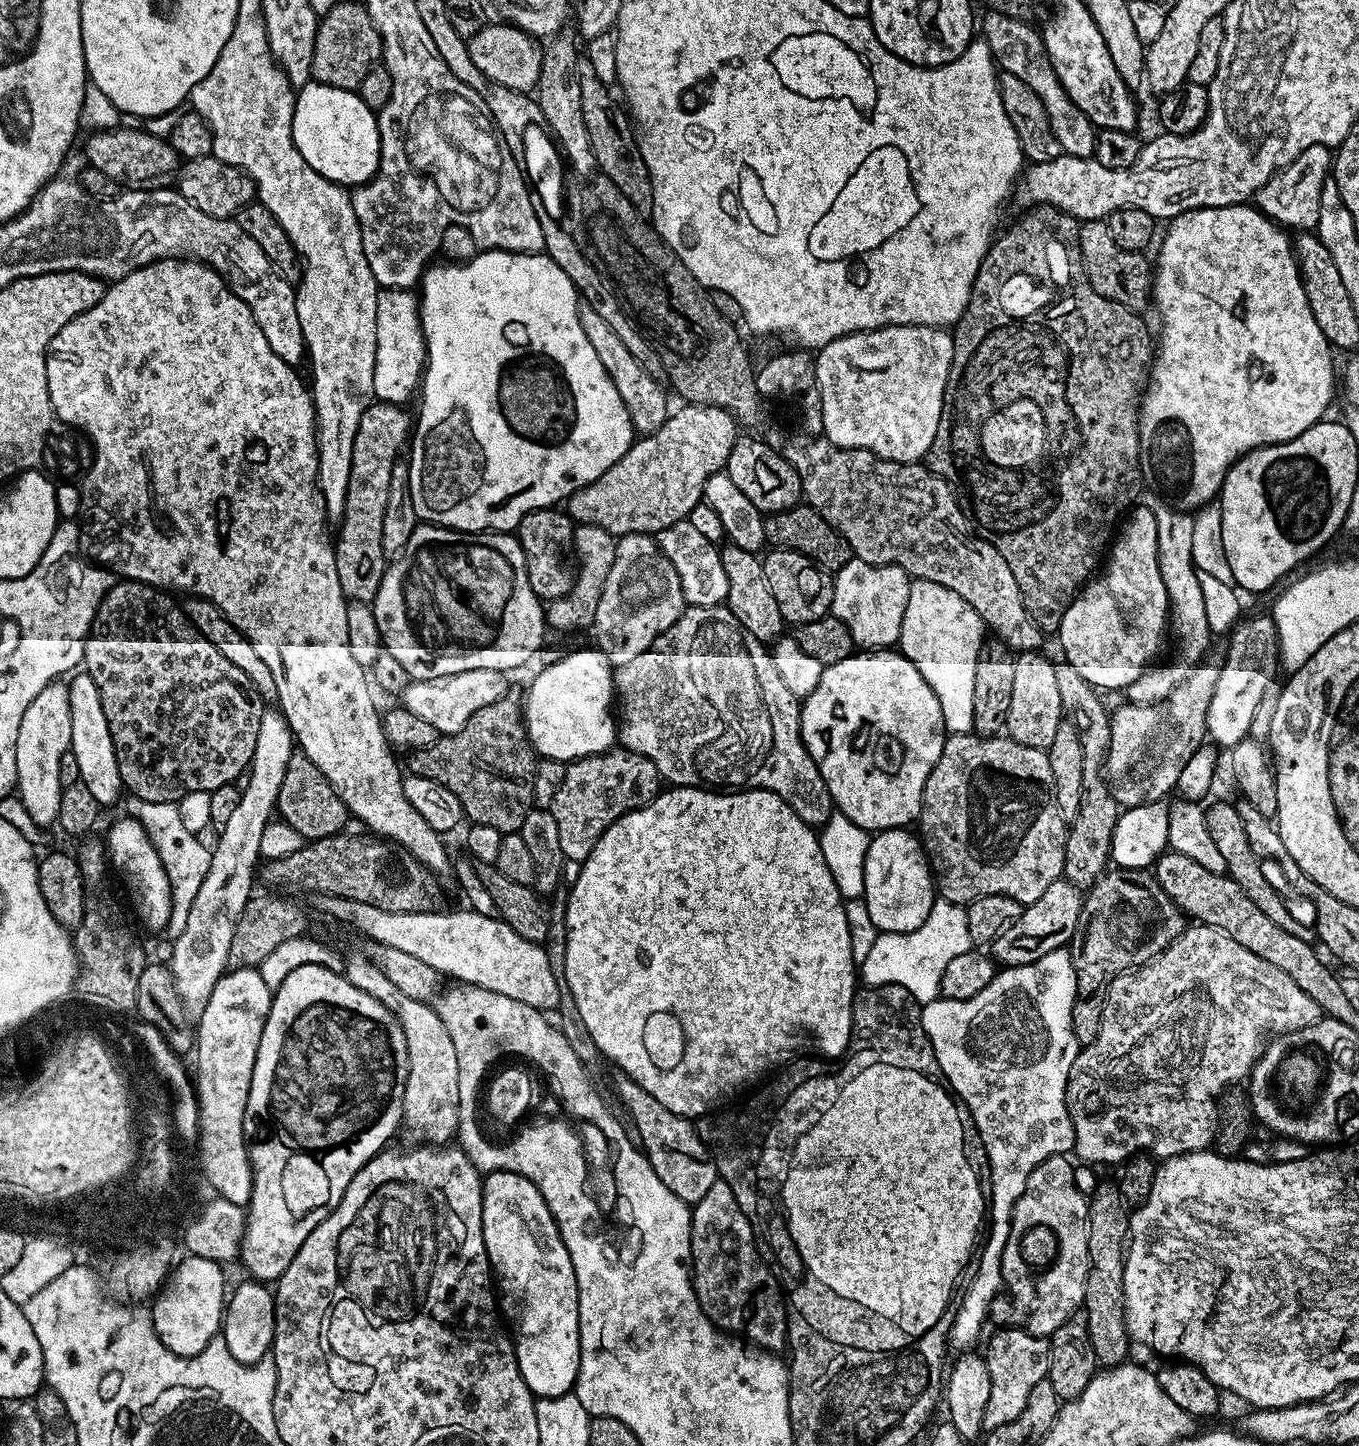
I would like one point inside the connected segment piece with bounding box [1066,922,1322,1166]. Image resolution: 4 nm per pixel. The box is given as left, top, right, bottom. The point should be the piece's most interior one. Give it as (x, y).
(1176, 1031)

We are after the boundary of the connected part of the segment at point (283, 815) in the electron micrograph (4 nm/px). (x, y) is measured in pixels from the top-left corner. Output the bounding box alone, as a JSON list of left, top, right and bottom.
[276,754,350,841]

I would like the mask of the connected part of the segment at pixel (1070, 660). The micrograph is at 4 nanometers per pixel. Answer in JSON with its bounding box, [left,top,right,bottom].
[1058,506,1170,690]

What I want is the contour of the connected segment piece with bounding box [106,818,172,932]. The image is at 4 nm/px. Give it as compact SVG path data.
M122 818L116 821L106 835L106 851L109 863L116 867L134 883L138 902L142 906L140 914L145 924L154 932L165 931L172 913L172 891L165 867L152 844L148 828L134 818Z

